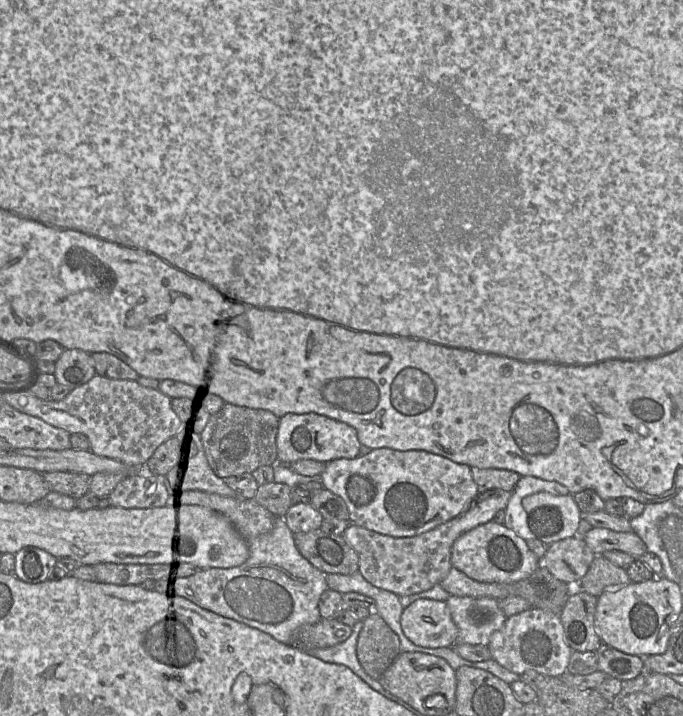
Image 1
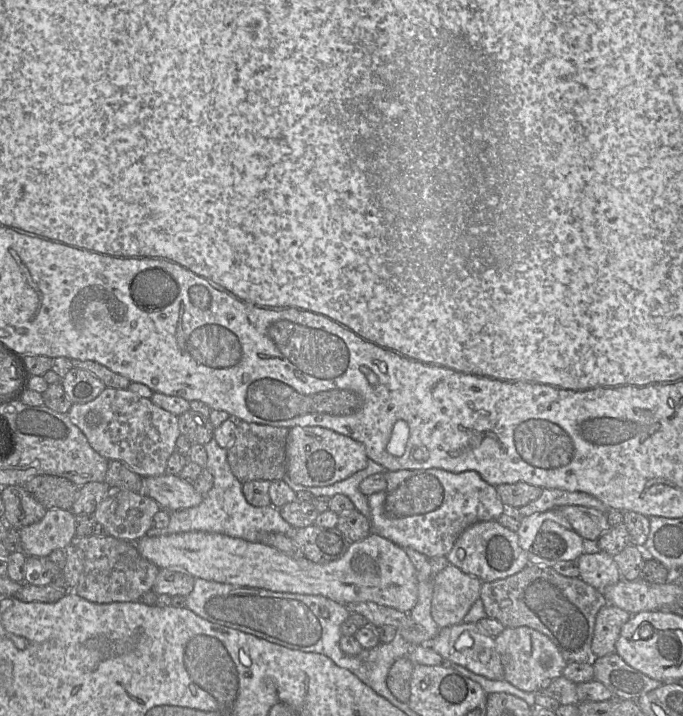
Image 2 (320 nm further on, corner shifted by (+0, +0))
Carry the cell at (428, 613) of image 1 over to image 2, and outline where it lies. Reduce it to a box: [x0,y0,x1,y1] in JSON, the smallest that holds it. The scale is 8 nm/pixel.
[429,622,504,680]

